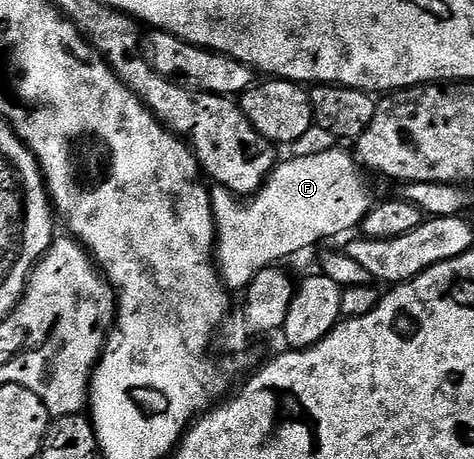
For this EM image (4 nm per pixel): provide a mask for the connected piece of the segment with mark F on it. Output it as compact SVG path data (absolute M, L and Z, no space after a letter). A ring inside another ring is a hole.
M324 149L293 161L281 160L259 193L249 200L252 201L249 205L243 205L240 202L243 200L229 189L211 190L218 234L218 268L229 290L247 290L264 269L284 263L287 257L327 237L340 237L363 222L373 207L374 198L364 182L365 174L357 158L348 153Z

